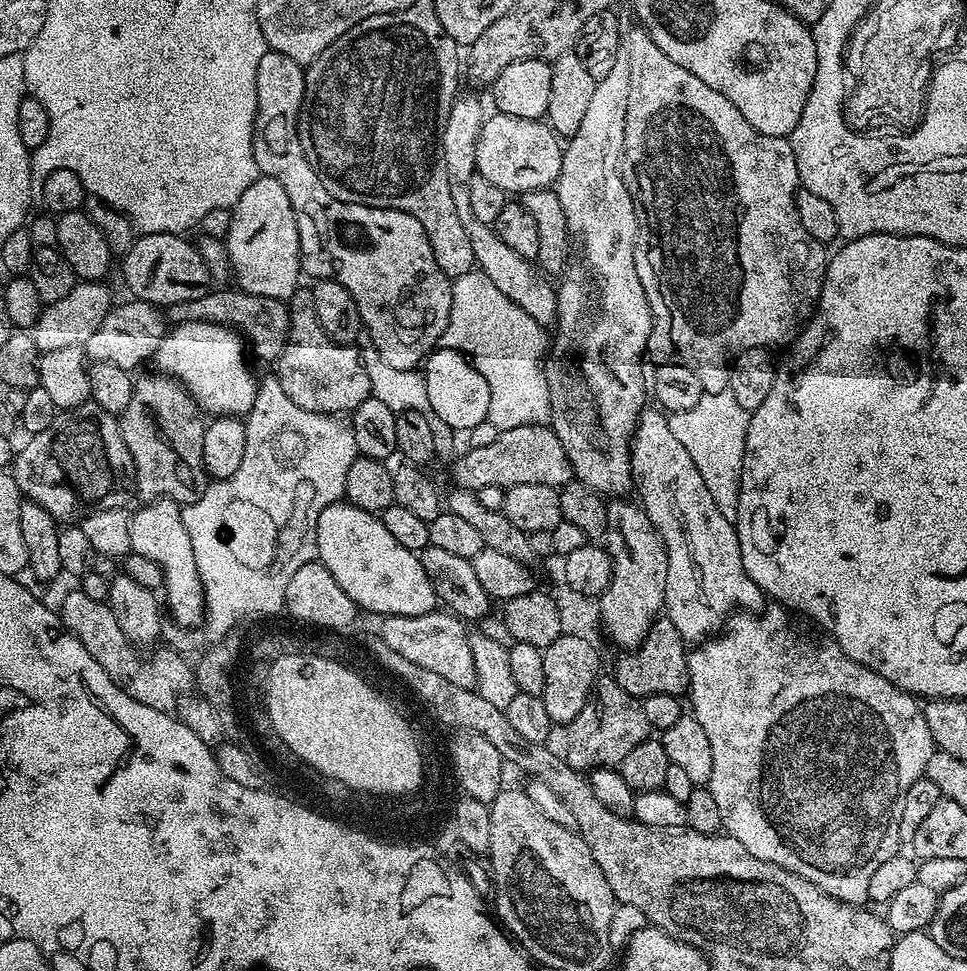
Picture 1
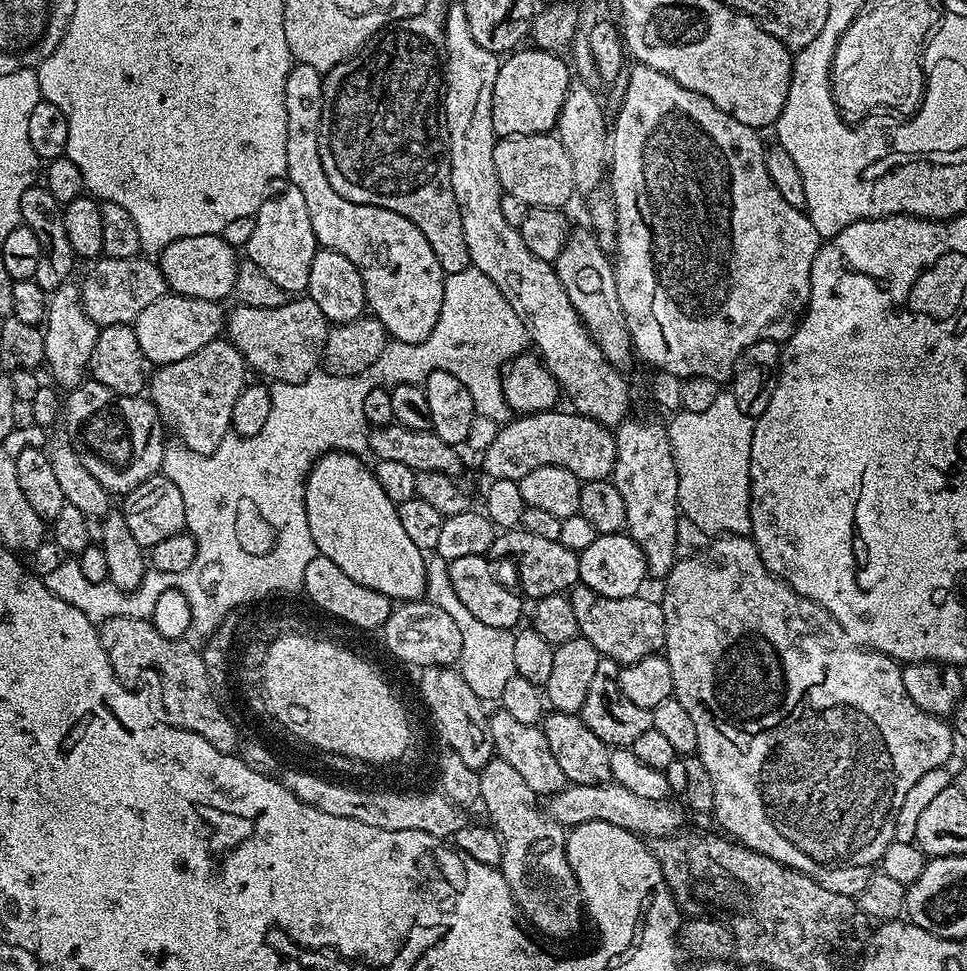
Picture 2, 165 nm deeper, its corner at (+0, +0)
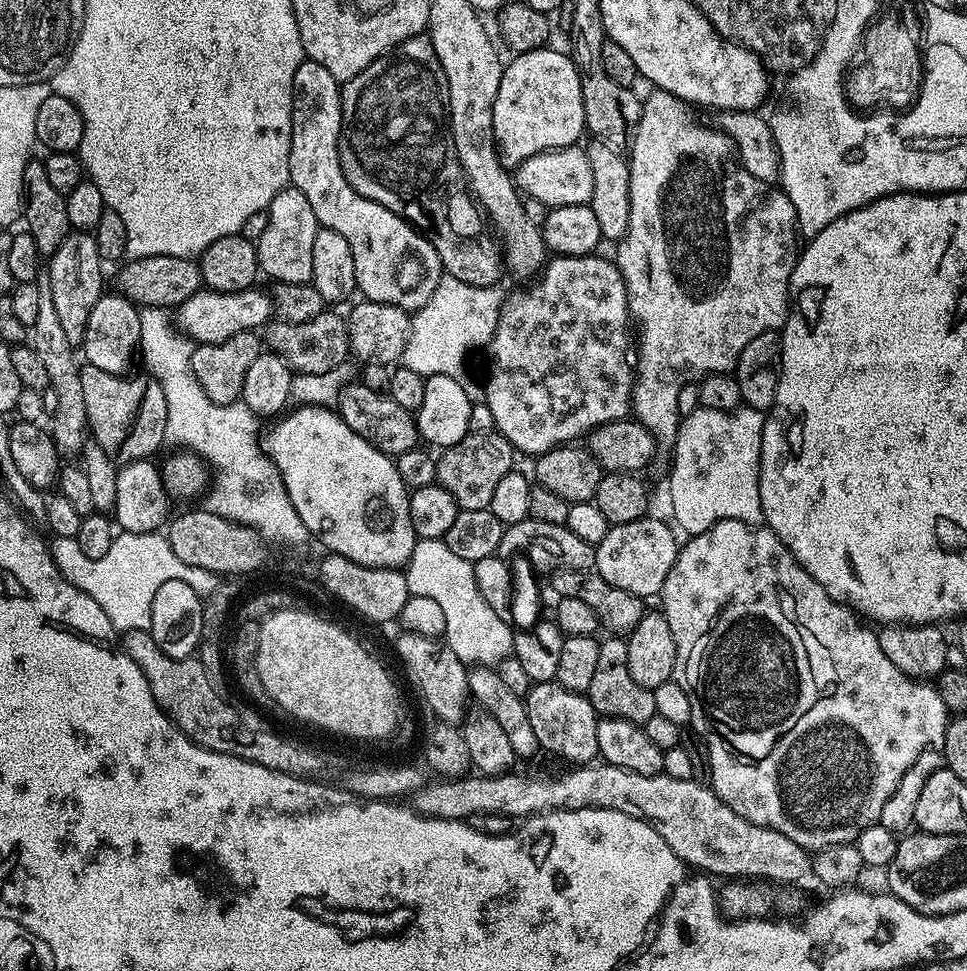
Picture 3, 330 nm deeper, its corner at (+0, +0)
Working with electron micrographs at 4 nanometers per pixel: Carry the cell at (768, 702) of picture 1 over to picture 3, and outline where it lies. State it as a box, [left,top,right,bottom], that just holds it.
[658,520,950,850]

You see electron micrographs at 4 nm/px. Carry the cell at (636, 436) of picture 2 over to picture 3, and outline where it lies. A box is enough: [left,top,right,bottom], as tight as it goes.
[614,90,798,446]

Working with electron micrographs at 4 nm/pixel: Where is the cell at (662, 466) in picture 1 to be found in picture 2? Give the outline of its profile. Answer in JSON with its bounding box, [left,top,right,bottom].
[442,2,629,424]

